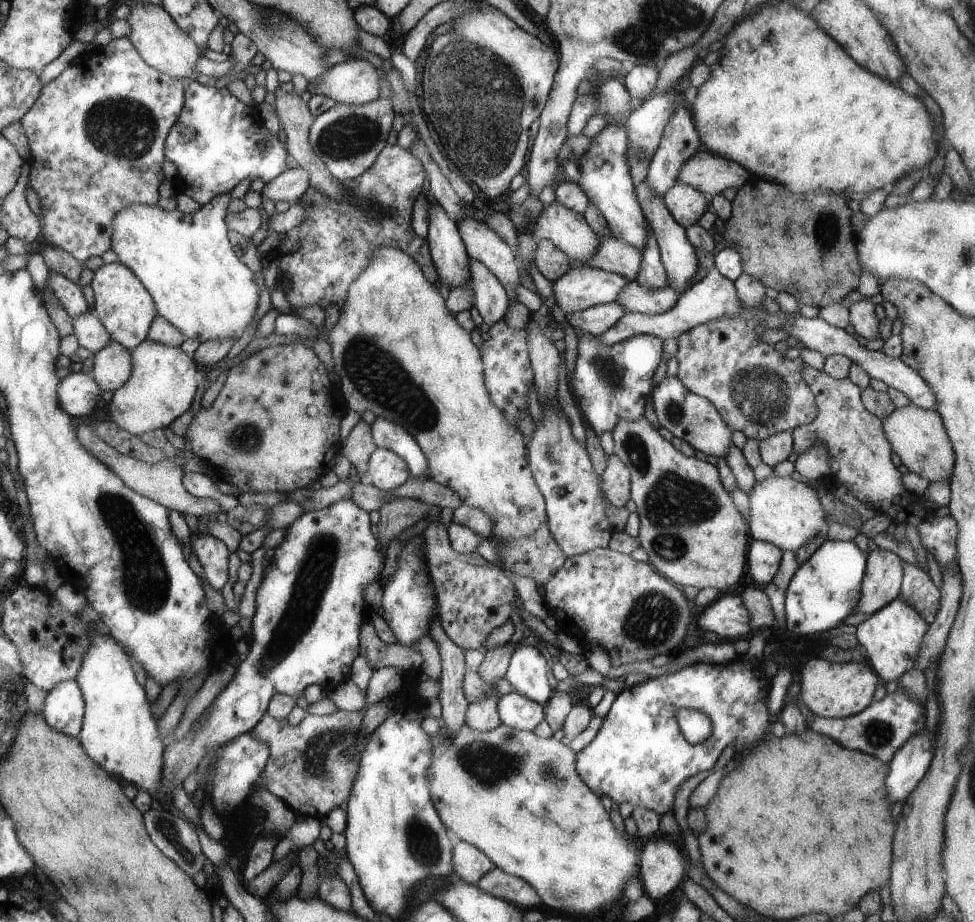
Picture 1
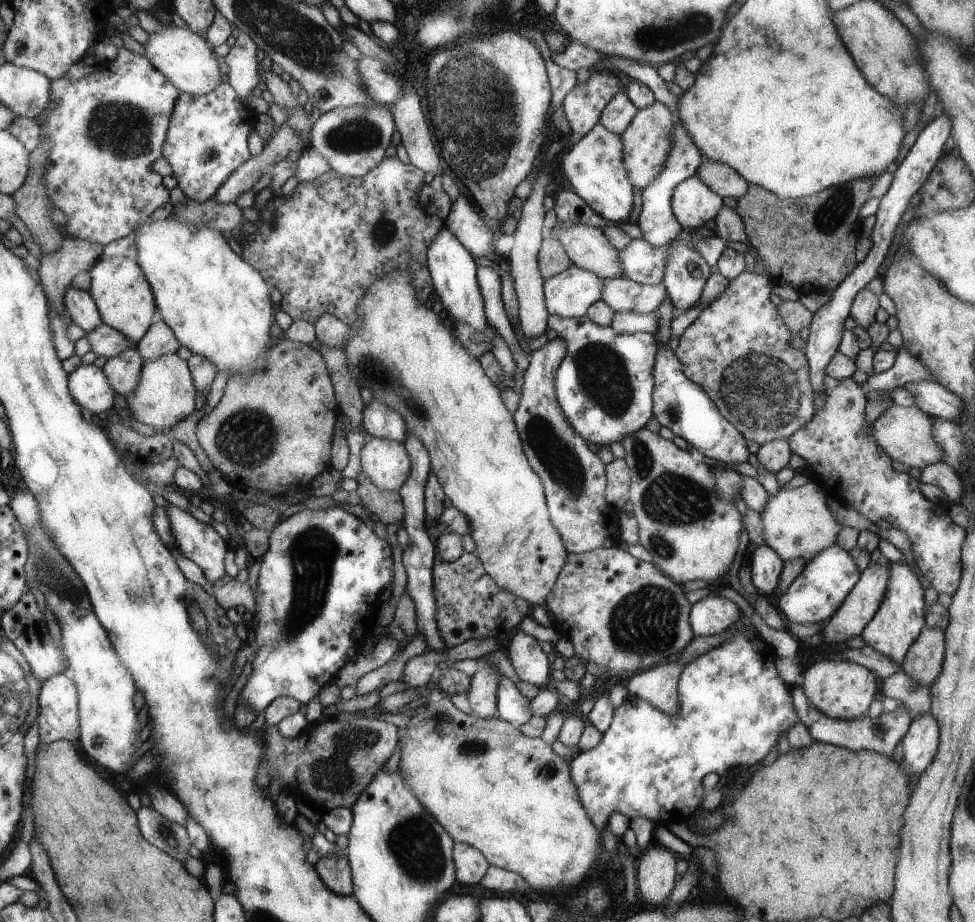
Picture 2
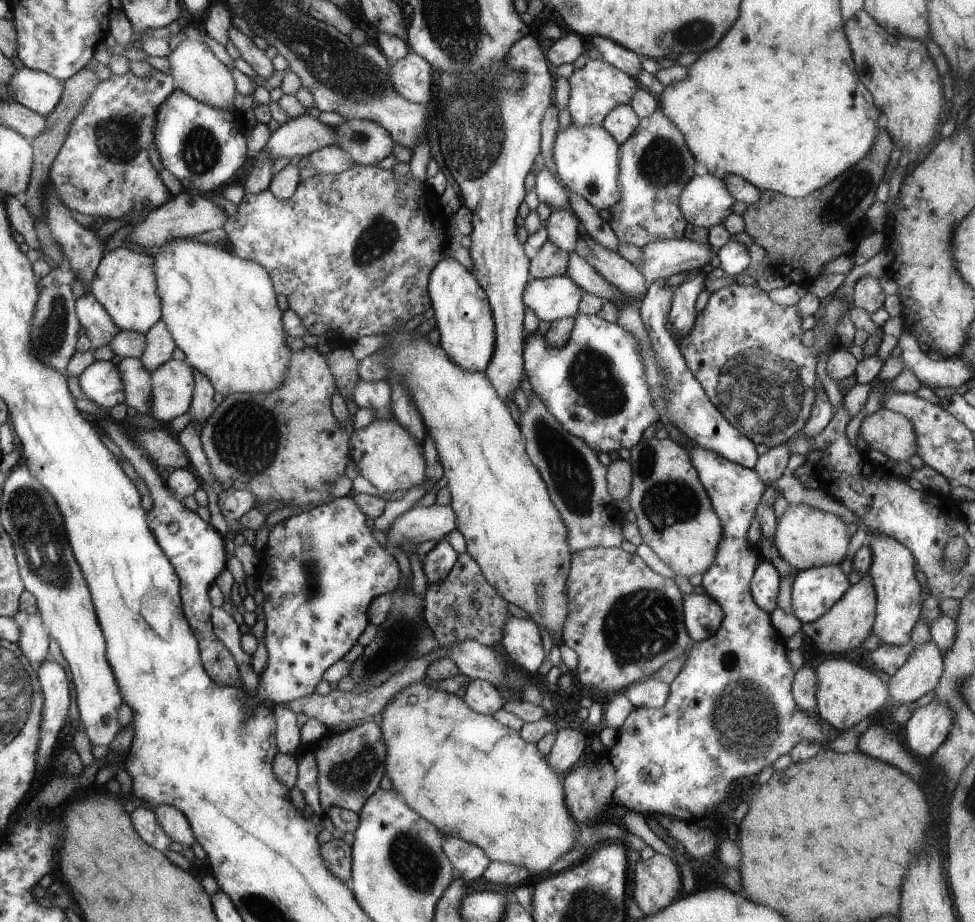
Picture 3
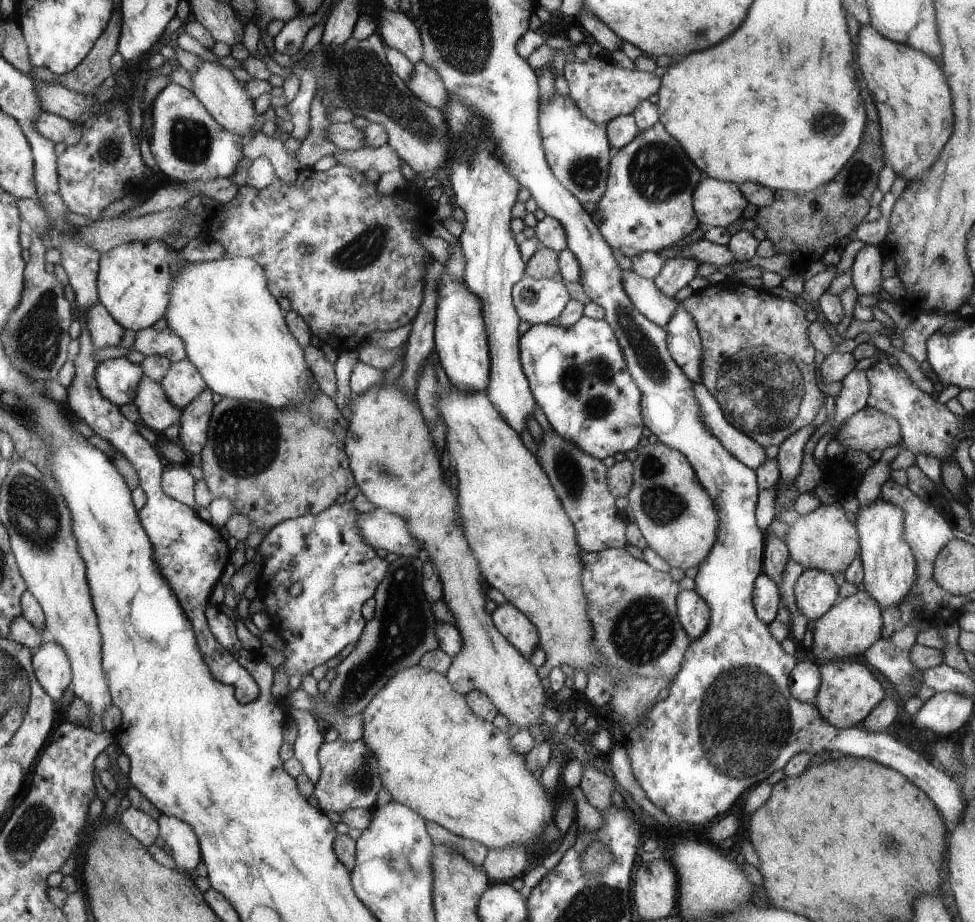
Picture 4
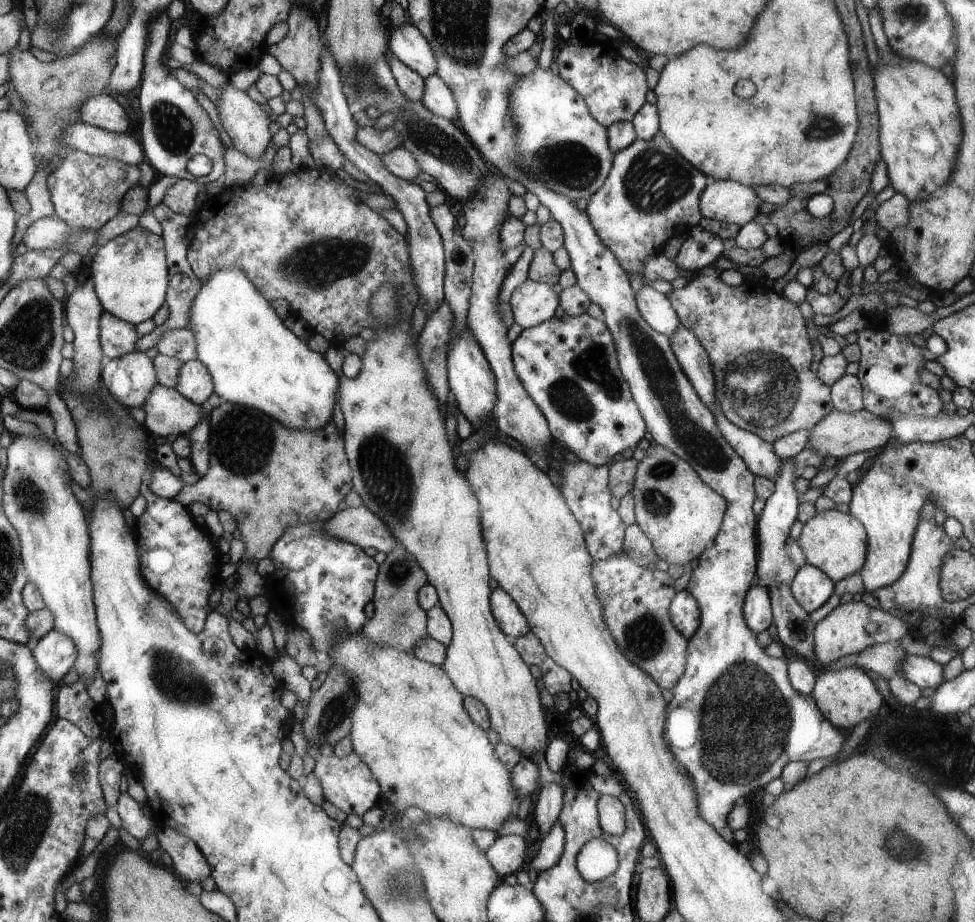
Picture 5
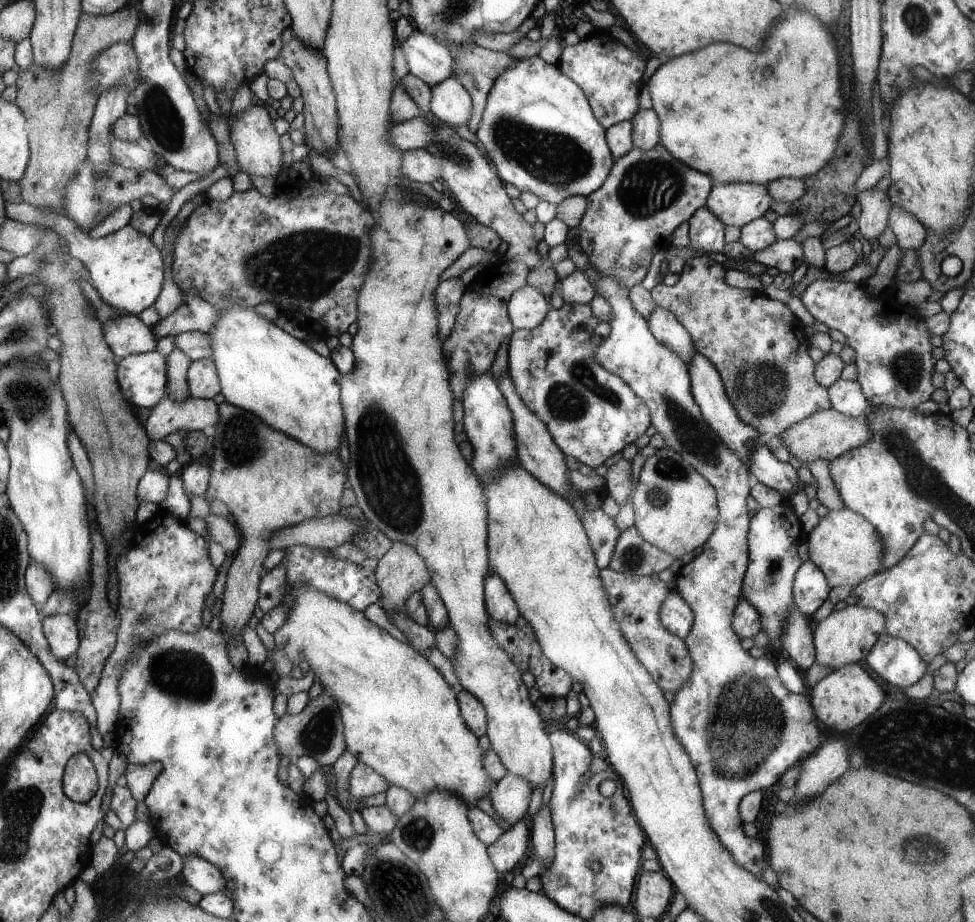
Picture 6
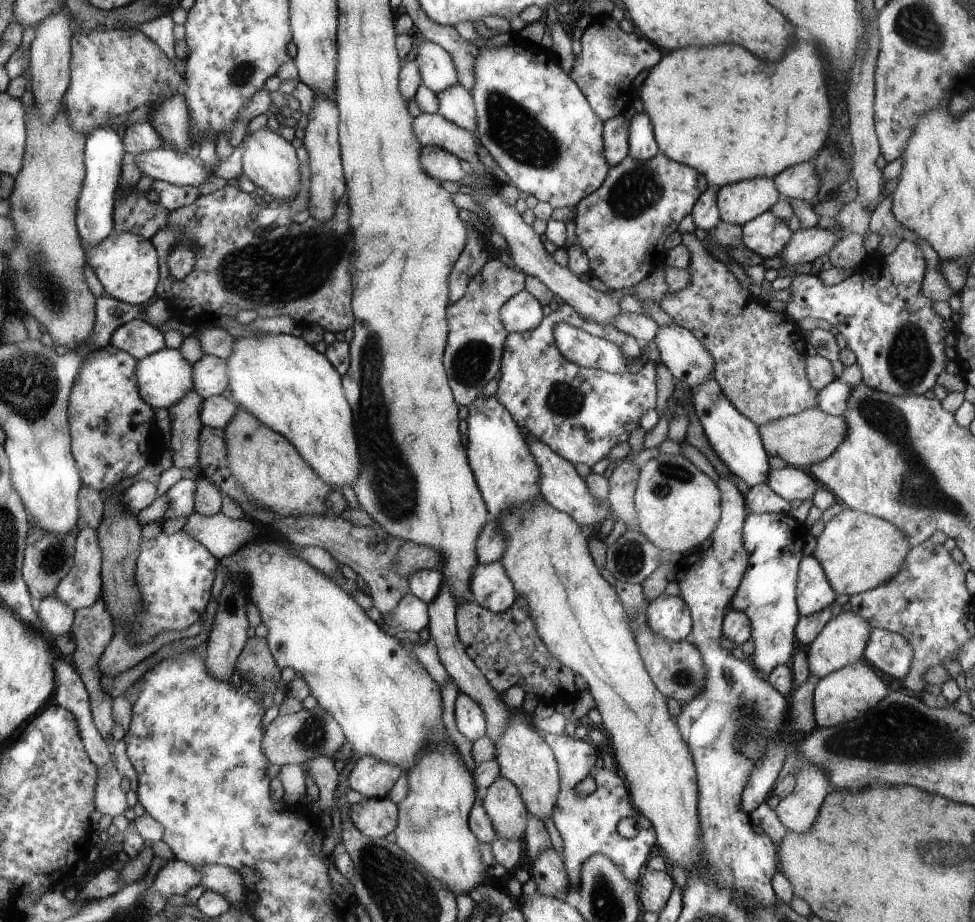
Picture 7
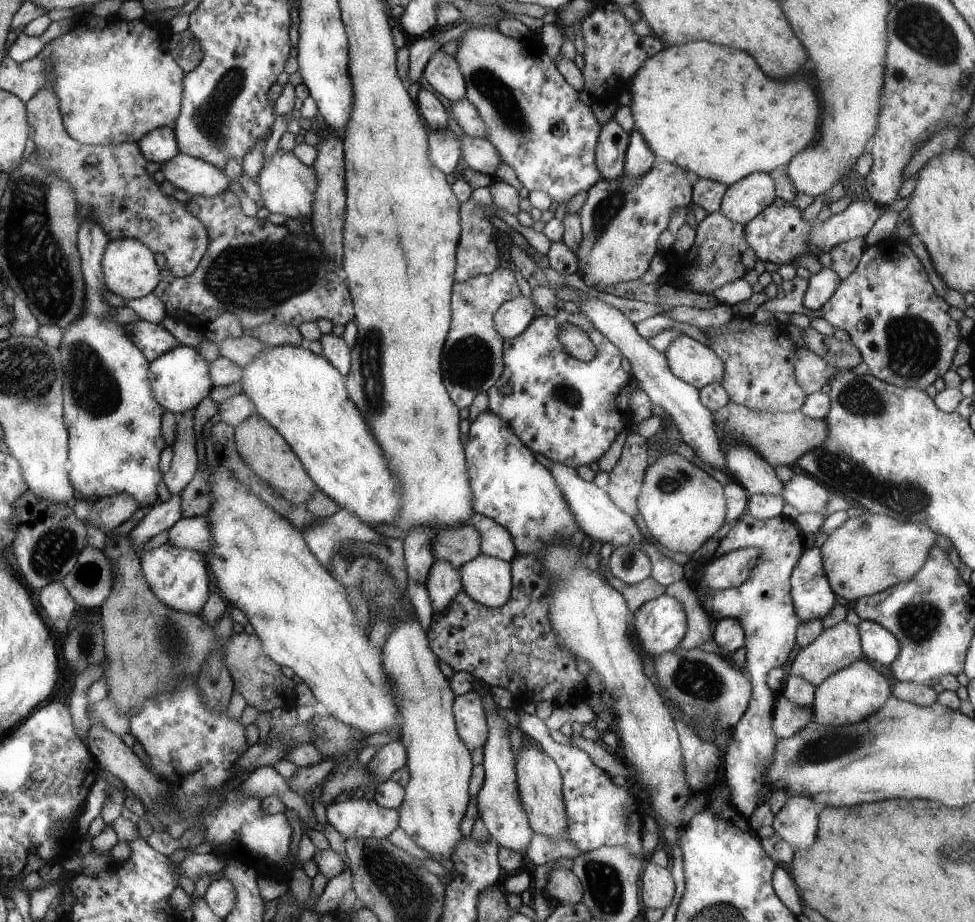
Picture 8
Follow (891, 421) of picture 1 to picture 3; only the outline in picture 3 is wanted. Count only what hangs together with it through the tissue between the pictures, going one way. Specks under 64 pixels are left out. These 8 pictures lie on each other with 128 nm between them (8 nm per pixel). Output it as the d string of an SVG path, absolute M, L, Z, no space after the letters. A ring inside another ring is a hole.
M880 408L880 410L872 412L870 416L866 416L862 420L859 434L866 442L868 451L878 450L882 454L886 454L889 461L906 462L916 454L916 448L918 447L916 444L918 437L911 420L908 420L907 416L902 416L900 413L885 408Z

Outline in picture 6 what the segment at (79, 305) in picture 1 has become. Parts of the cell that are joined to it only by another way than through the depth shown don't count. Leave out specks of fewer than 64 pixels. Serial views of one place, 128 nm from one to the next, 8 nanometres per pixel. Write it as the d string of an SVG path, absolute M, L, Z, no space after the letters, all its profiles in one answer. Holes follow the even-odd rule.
M125 315L110 318L103 326L107 344L118 359L156 351L159 338L152 325L142 322L138 316Z

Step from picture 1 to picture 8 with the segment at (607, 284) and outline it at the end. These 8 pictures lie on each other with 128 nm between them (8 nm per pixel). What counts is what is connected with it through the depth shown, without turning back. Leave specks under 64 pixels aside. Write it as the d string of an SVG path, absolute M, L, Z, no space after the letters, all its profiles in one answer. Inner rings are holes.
M524 295L513 298L501 304L500 308L494 312L494 330L503 339L515 339L522 335L536 317L535 301Z

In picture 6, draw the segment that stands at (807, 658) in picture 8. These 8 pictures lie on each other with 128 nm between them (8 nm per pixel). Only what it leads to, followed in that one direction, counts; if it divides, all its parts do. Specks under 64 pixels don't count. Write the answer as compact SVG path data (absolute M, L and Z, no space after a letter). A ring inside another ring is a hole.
M847 605L839 611L832 611L813 628L815 663L836 670L847 664L864 663L866 654L870 654L875 643L887 634L884 613L858 605Z

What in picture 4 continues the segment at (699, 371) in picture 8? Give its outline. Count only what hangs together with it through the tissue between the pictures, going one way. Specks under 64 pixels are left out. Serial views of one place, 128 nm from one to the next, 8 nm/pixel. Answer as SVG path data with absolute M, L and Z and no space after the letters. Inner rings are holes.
M623 272L622 284L636 310L652 324L665 328L676 312L677 301L664 296L653 280L642 278L636 272Z

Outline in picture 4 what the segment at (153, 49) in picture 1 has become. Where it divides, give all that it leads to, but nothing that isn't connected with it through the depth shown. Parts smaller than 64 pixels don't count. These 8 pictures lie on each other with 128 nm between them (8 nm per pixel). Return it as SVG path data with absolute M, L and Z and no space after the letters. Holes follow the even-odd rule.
M200 60L198 64L198 70L191 74L192 78L192 92L196 92L196 96L200 98L200 101L210 110L210 113L224 128L228 129L228 132L236 133L236 136L243 136L244 140L252 138L252 136L246 136L252 126L254 126L254 118L256 118L256 112L254 112L254 104L252 99L244 87L234 77L234 74L229 69L227 62L223 65L216 64L216 62L209 62L208 60Z

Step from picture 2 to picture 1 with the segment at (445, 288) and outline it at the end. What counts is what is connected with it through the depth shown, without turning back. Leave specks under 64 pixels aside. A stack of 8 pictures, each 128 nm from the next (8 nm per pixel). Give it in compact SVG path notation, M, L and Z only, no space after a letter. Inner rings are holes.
M430 202L428 224L425 240L431 249L436 272L439 272L440 284L448 286L448 289L468 284L471 279L470 256L460 236L457 221L448 214L447 209Z

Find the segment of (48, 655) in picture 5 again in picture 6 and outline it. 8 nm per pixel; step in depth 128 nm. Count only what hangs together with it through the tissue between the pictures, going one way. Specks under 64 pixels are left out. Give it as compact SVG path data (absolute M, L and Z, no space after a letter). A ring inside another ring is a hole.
M52 614L42 618L43 631L48 636L52 654L56 660L64 663L66 658L74 656L79 647L79 628L69 614Z

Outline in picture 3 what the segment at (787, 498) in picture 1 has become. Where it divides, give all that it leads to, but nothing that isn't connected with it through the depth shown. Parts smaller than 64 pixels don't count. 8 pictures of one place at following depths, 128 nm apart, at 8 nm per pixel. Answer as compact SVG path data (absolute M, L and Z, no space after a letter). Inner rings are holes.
M790 504L777 522L774 546L792 568L804 571L821 566L838 566L846 559L851 536L847 522L834 512L810 508L806 504Z

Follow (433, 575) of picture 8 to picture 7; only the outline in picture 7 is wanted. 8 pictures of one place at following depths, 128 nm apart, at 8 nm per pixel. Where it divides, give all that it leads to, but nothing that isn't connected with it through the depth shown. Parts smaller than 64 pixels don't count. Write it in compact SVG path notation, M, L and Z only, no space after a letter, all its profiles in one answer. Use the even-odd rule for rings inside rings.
M442 575L442 588L440 588L440 594L428 604L428 618L429 624L427 629L429 630L430 637L434 638L436 642L436 648L438 651L439 659L446 668L451 680L456 682L459 687L460 693L467 693L475 701L477 701L482 707L483 711L487 715L488 721L488 738L496 744L498 738L502 736L506 724L508 724L508 718L510 718L511 710L502 701L501 696L487 681L487 678L482 674L482 671L472 660L470 656L466 654L460 638L458 638L458 632L456 632L456 608L457 603L452 596L452 590L448 586L448 582L444 580Z

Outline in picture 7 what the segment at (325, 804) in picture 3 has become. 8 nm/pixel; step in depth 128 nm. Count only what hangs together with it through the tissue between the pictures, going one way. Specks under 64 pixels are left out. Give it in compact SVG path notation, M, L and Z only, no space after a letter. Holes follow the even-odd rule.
M362 756L349 774L350 788L366 798L383 799L403 775L402 768L376 756Z

